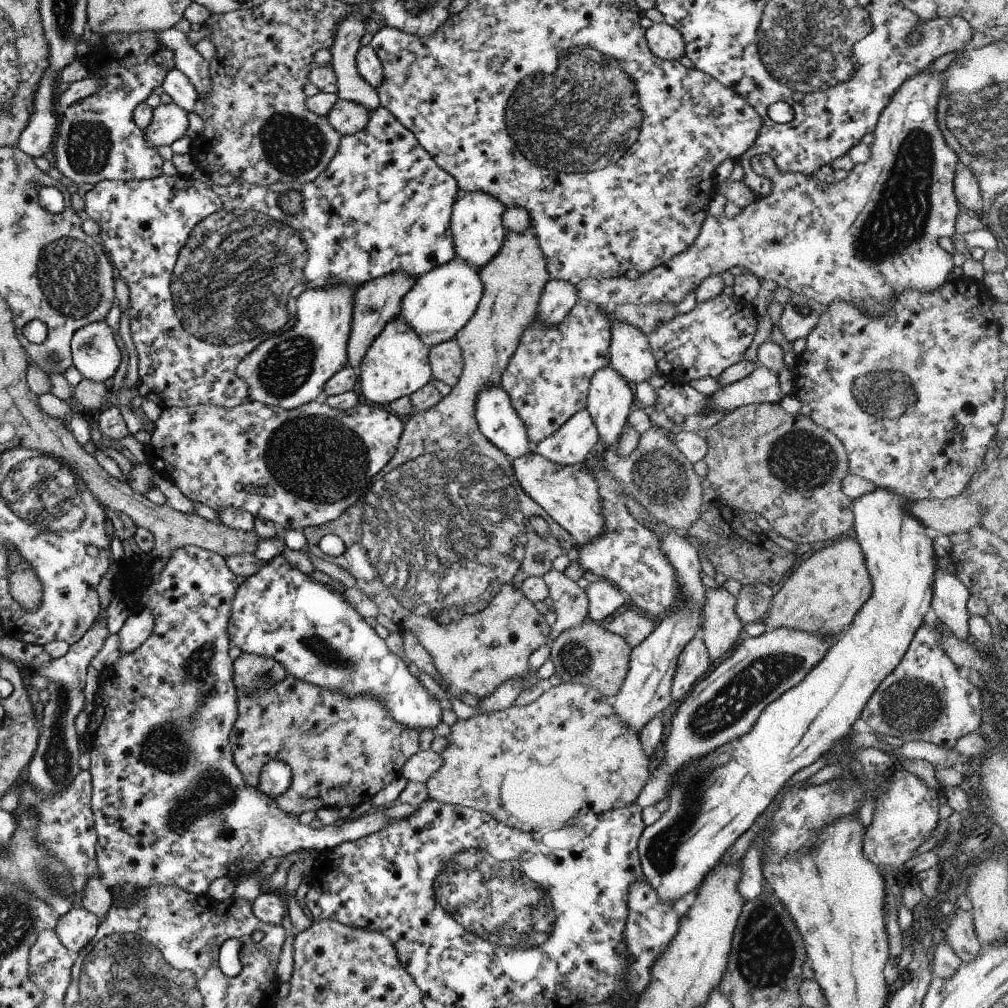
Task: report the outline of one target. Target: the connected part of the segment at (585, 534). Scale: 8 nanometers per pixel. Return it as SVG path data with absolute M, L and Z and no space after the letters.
M525 453L512 459L510 465L523 492L569 533L574 542L571 550L575 550L577 545L592 541L592 538L602 533L603 517L600 513L598 484L585 465L577 463L563 467L543 458L539 453Z

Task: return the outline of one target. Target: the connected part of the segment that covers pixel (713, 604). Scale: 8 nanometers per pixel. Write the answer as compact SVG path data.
M722 586L706 588L702 604L701 637L712 665L733 646L741 622L734 611L736 598Z

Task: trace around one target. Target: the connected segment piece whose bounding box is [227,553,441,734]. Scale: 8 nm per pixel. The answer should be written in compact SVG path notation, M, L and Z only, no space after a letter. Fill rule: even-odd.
M280 553L276 557L269 559L257 572L247 578L239 579L239 585L236 587L234 597L231 601L231 610L227 623L227 632L230 644L238 646L243 653L253 653L257 656L273 657L285 669L287 675L295 677L297 681L305 681L310 685L317 685L318 687L329 689L330 691L341 691L346 697L354 697L360 694L371 695L386 706L387 714L398 724L415 729L418 734L422 728L430 728L434 730L434 726L438 725L440 716L440 708L435 701L435 698L429 695L427 690L423 688L422 684L408 671L408 668L401 661L401 658L389 651L385 647L383 639L379 638L375 631L369 627L364 619L341 597L341 588L327 587L311 580L306 574L299 572L293 568Z

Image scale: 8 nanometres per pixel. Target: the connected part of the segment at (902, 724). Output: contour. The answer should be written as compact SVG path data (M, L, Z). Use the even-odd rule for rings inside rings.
M928 616L914 632L901 660L867 699L861 709L860 717L873 732L879 732L883 736L897 737L904 743L925 741L944 749L952 749L958 738L969 734L969 732L973 733L979 728L979 723L984 720L979 705L981 694L969 684L968 680L959 676L956 666L949 660L946 653L937 646L939 632L935 628L931 628L931 625L935 622L939 623L937 619Z

